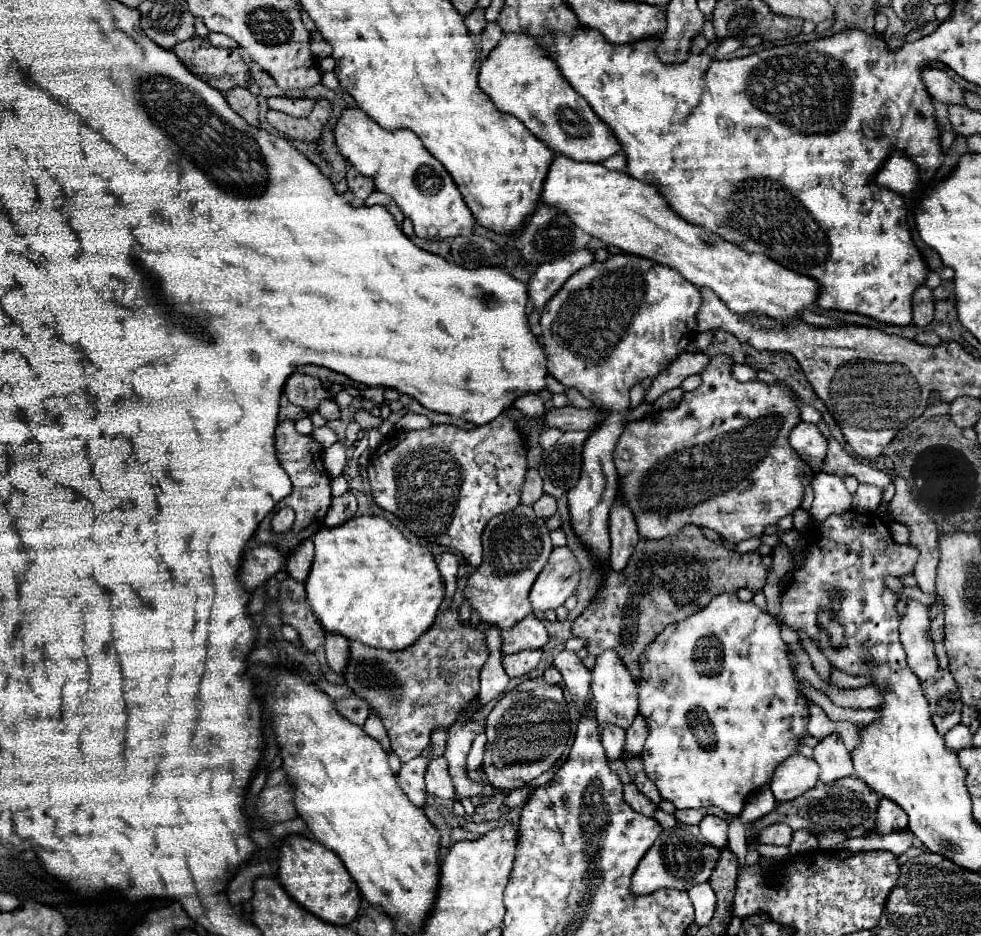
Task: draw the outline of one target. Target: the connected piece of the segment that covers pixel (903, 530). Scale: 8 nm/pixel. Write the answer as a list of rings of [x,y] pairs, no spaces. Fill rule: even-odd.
[[[891,522],[891,524],[889,524],[889,530],[891,530],[891,536],[893,536],[895,542],[899,542],[899,544],[909,544],[909,538],[911,538],[909,526],[903,526],[903,524],[899,524],[899,522]]]

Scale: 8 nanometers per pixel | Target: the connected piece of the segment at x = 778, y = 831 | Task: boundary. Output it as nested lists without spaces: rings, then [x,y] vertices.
[[[773,824],[773,826],[767,826],[759,832],[757,840],[759,844],[775,844],[775,846],[789,846],[791,842],[791,834],[793,830],[785,824]]]

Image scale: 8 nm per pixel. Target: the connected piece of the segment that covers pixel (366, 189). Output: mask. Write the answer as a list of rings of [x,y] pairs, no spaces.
[[[349,168],[347,172],[347,184],[349,184],[349,190],[357,196],[357,198],[367,198],[375,188],[373,188],[373,178],[367,178],[367,176],[361,176],[357,170]]]

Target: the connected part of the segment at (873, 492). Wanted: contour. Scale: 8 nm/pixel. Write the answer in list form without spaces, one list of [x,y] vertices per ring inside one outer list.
[[[859,484],[857,492],[853,494],[853,510],[857,514],[873,514],[881,504],[881,490],[869,484]]]

